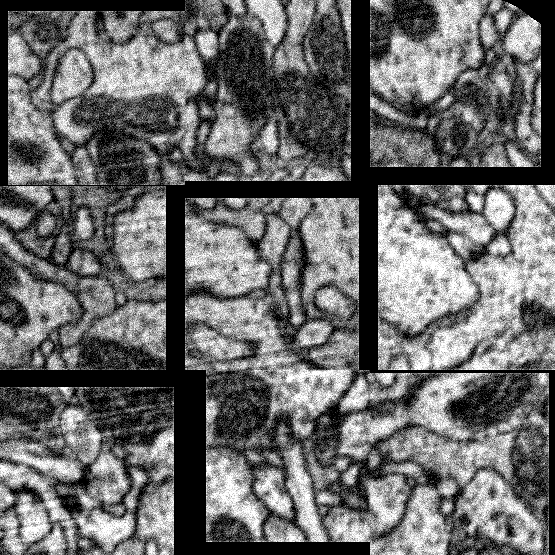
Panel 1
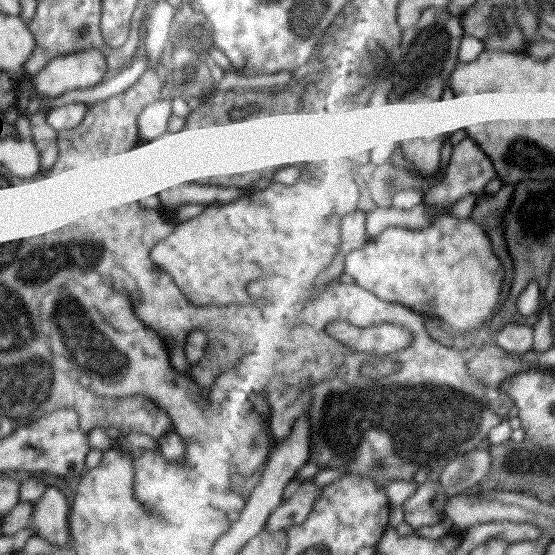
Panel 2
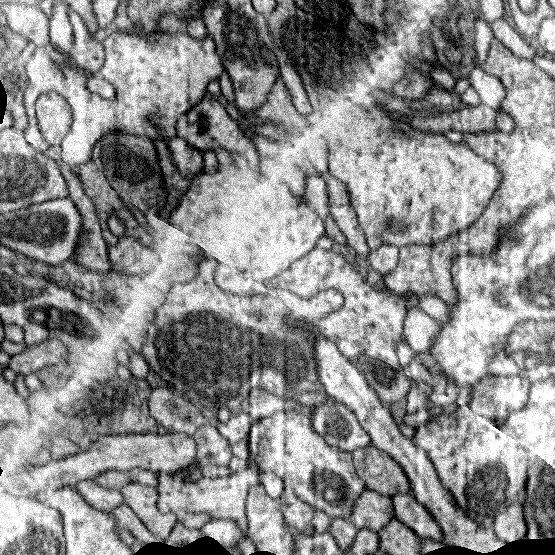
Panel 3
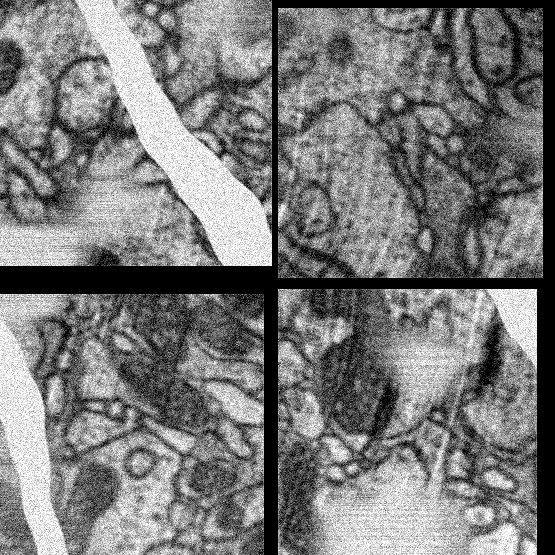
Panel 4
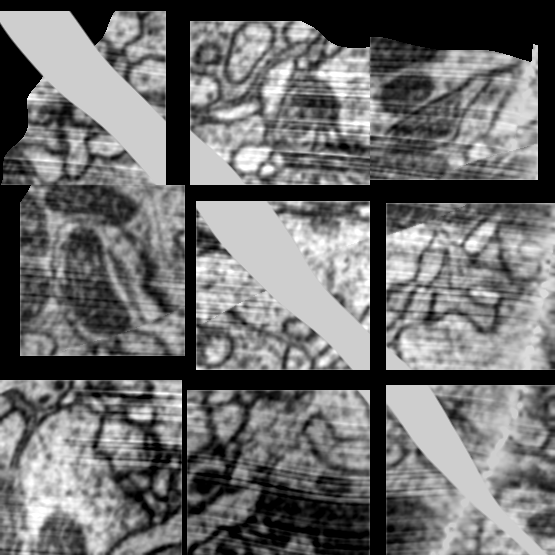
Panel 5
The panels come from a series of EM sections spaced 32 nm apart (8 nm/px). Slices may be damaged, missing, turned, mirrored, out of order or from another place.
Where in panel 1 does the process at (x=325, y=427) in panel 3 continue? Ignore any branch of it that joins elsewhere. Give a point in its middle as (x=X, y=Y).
(x=269, y=487)

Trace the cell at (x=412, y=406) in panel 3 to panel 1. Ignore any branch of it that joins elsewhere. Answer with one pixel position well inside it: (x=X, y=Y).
(x=349, y=477)

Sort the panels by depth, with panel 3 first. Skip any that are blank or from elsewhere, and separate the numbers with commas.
3, 5, 2, 1, 4

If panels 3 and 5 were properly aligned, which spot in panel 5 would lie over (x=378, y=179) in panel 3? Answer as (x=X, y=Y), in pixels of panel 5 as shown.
(x=363, y=266)

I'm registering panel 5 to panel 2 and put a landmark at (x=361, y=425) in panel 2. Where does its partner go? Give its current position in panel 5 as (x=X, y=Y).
(x=297, y=526)

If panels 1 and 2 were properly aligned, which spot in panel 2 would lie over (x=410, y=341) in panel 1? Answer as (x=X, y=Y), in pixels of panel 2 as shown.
(x=193, y=317)

